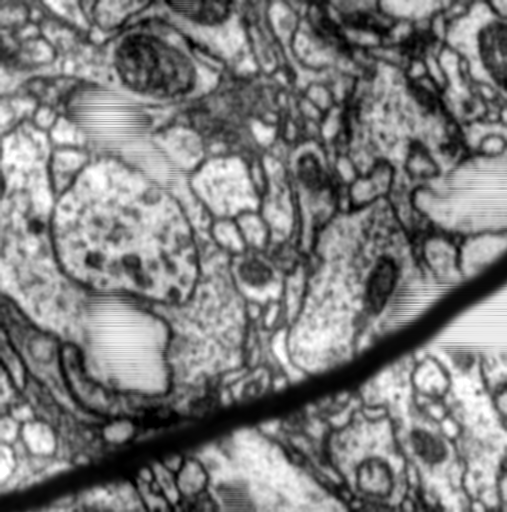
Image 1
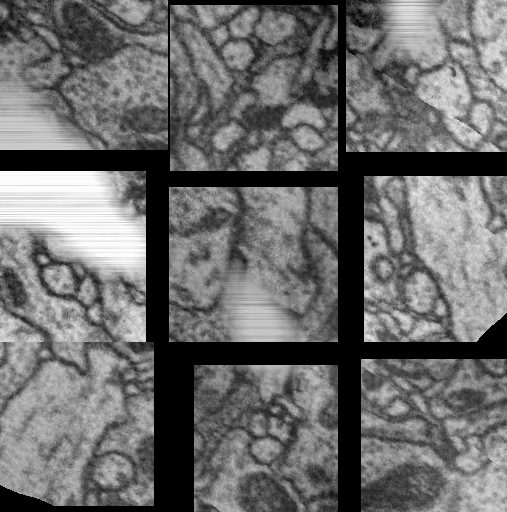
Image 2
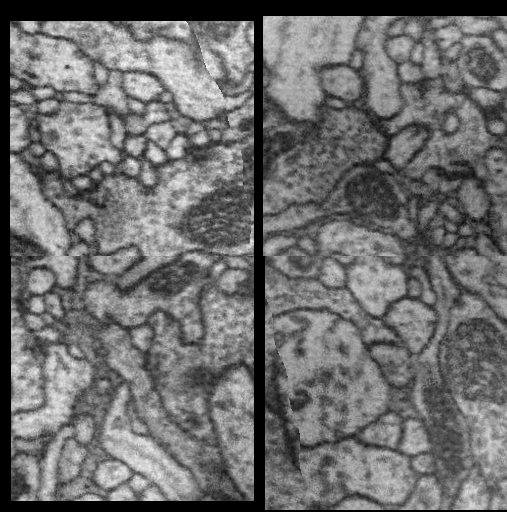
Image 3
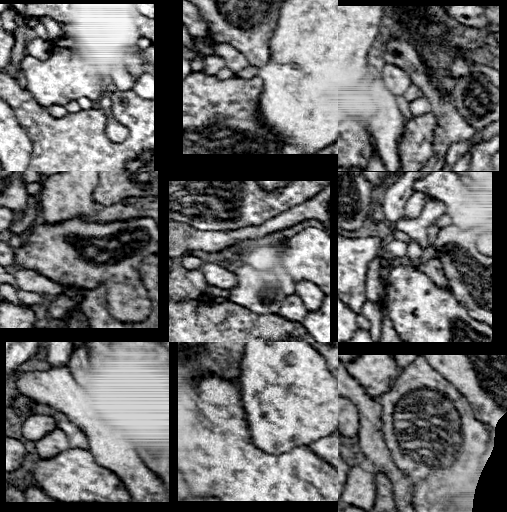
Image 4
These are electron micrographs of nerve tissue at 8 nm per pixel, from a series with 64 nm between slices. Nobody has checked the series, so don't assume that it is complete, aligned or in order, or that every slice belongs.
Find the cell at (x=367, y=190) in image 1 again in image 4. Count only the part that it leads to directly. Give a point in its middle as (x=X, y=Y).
(x=416, y=146)

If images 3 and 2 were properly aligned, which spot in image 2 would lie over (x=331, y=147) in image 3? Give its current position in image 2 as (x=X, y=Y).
(x=108, y=98)

